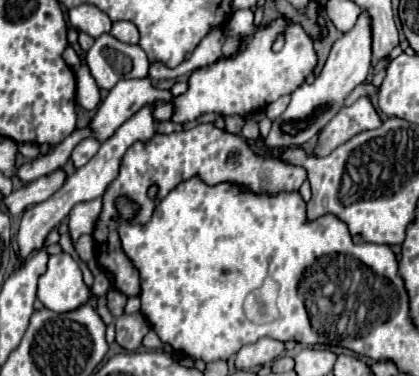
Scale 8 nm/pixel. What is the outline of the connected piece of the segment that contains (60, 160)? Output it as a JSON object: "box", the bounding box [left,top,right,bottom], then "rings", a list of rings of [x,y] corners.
{"box":[16,126,92,184],"rings":[[[86,126],[84,130],[76,130],[72,132],[68,138],[64,138],[58,146],[54,146],[48,154],[44,156],[38,156],[36,160],[30,160],[26,164],[22,164],[18,170],[16,170],[16,178],[20,178],[24,184],[32,182],[32,180],[38,180],[58,168],[62,168],[66,164],[66,160],[70,158],[70,152],[74,150],[74,144],[78,144],[78,140],[82,138],[88,138],[92,136],[90,134],[90,128]]]}

